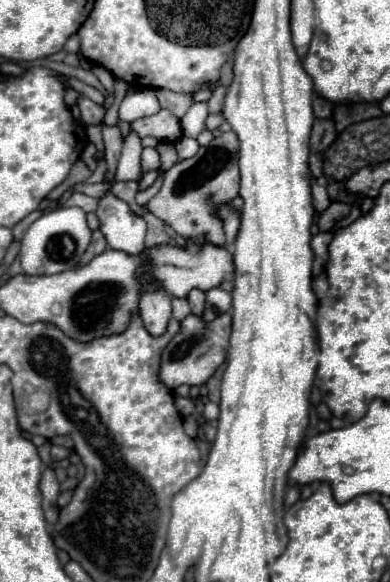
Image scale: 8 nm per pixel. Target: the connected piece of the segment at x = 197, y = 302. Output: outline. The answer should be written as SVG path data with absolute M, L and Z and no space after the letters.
M193 289L193 291L189 293L187 301L189 301L189 305L191 305L191 313L197 315L197 317L201 317L203 311L205 311L205 293L199 291L199 289Z

